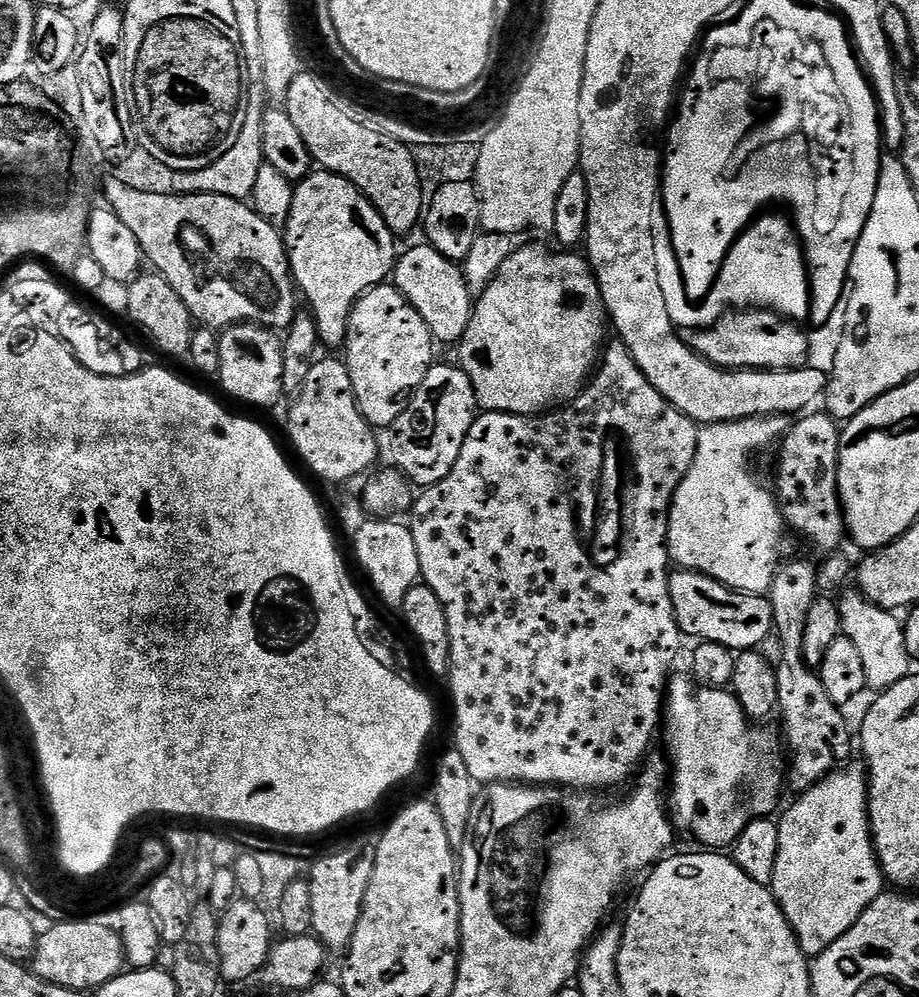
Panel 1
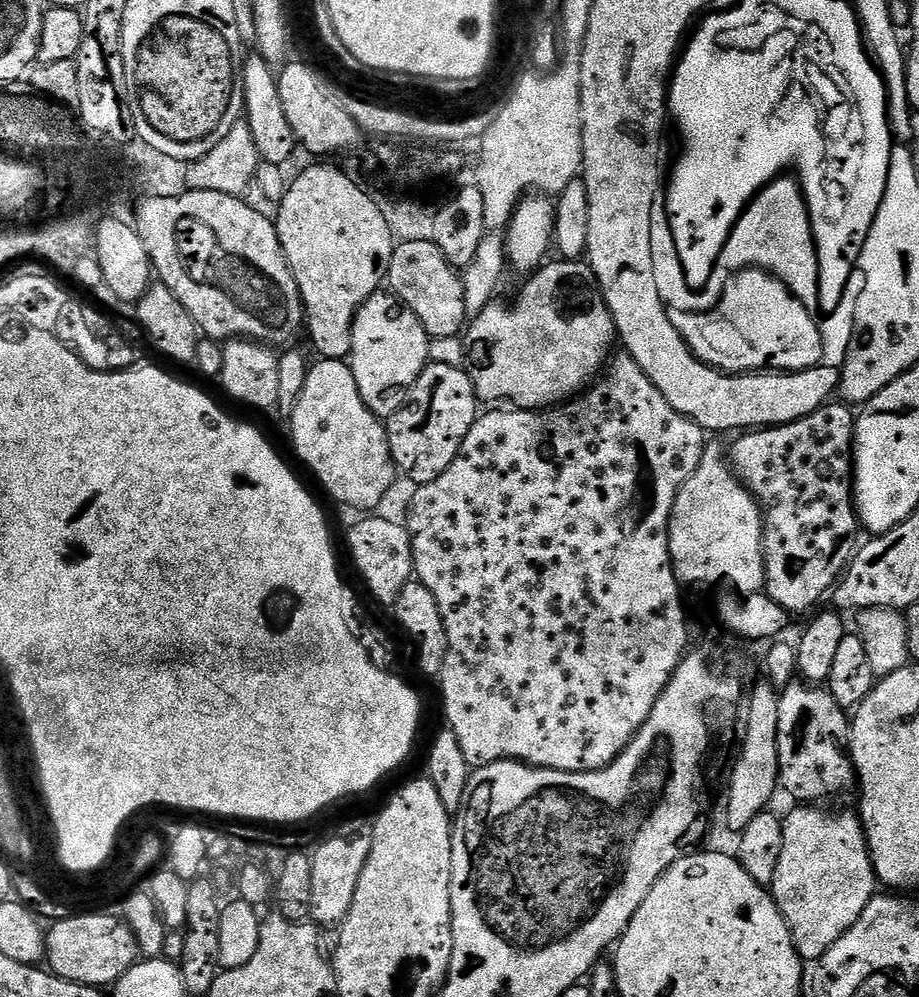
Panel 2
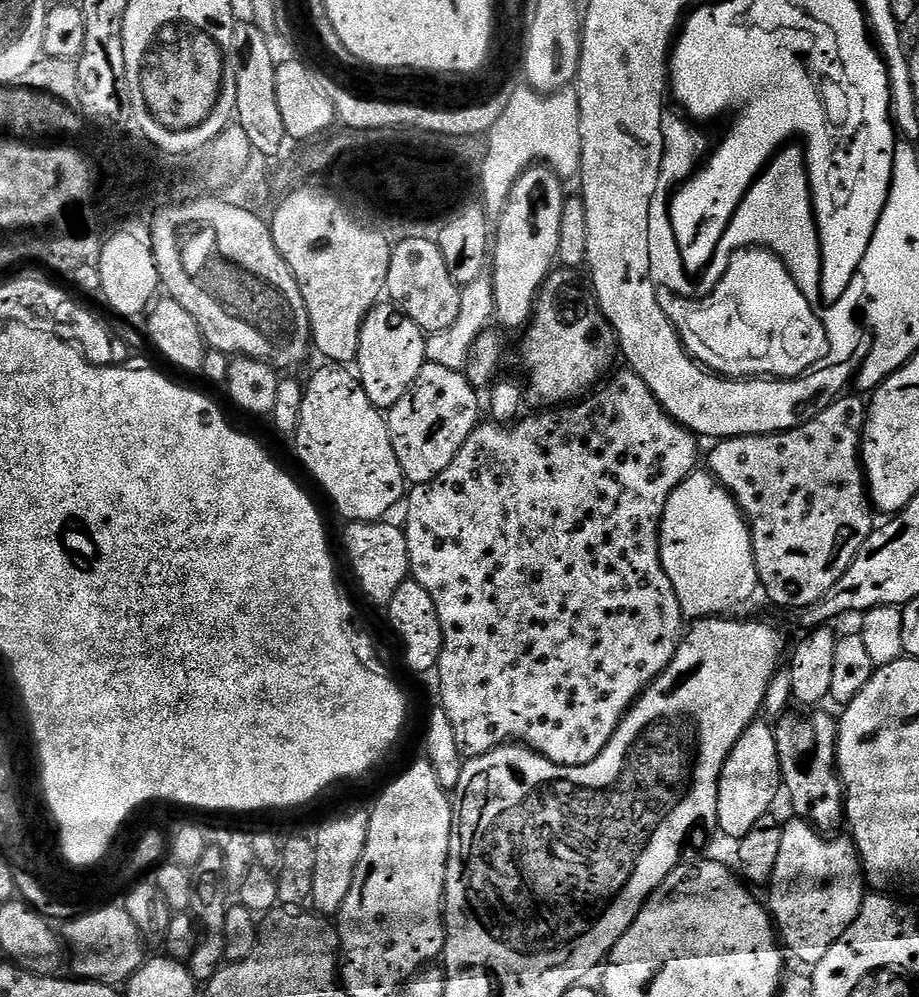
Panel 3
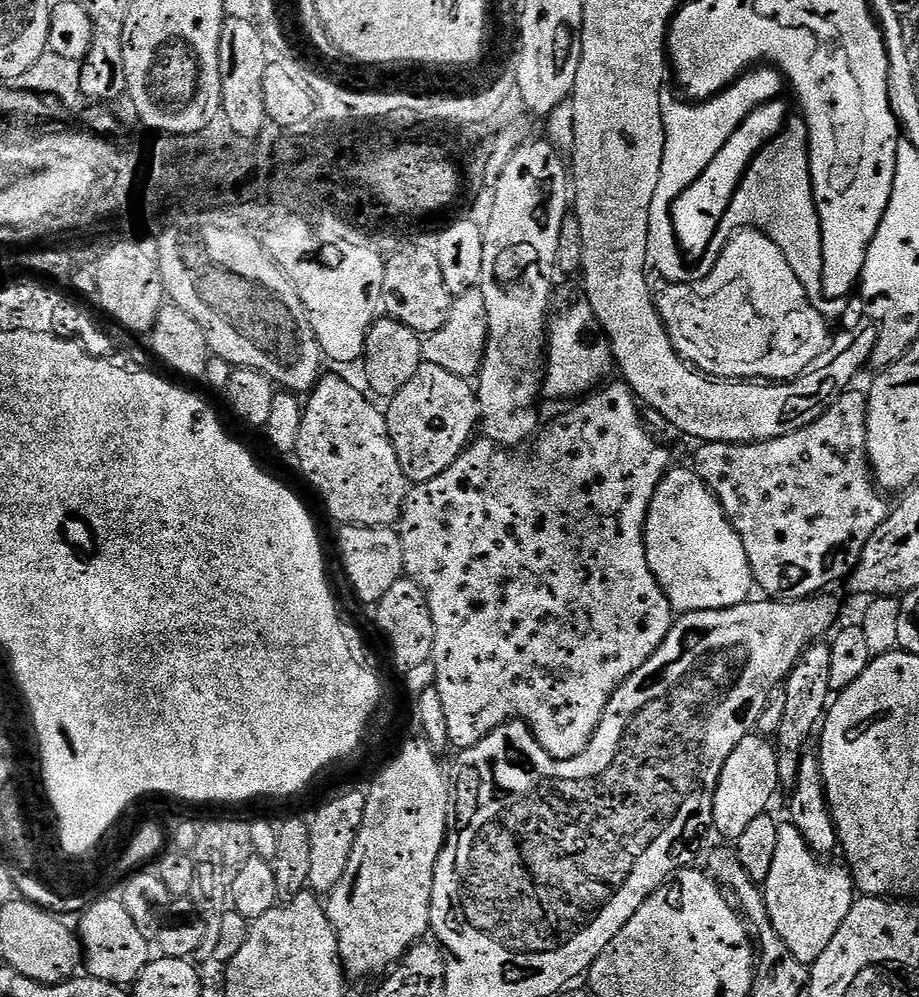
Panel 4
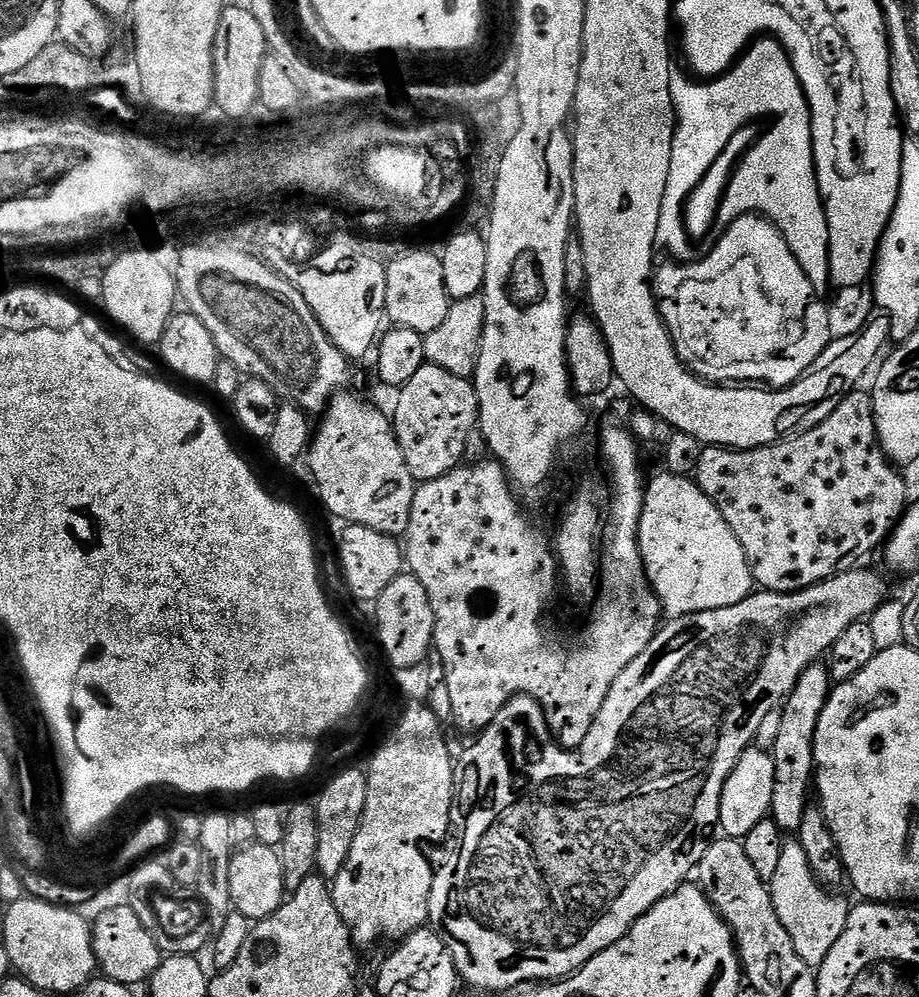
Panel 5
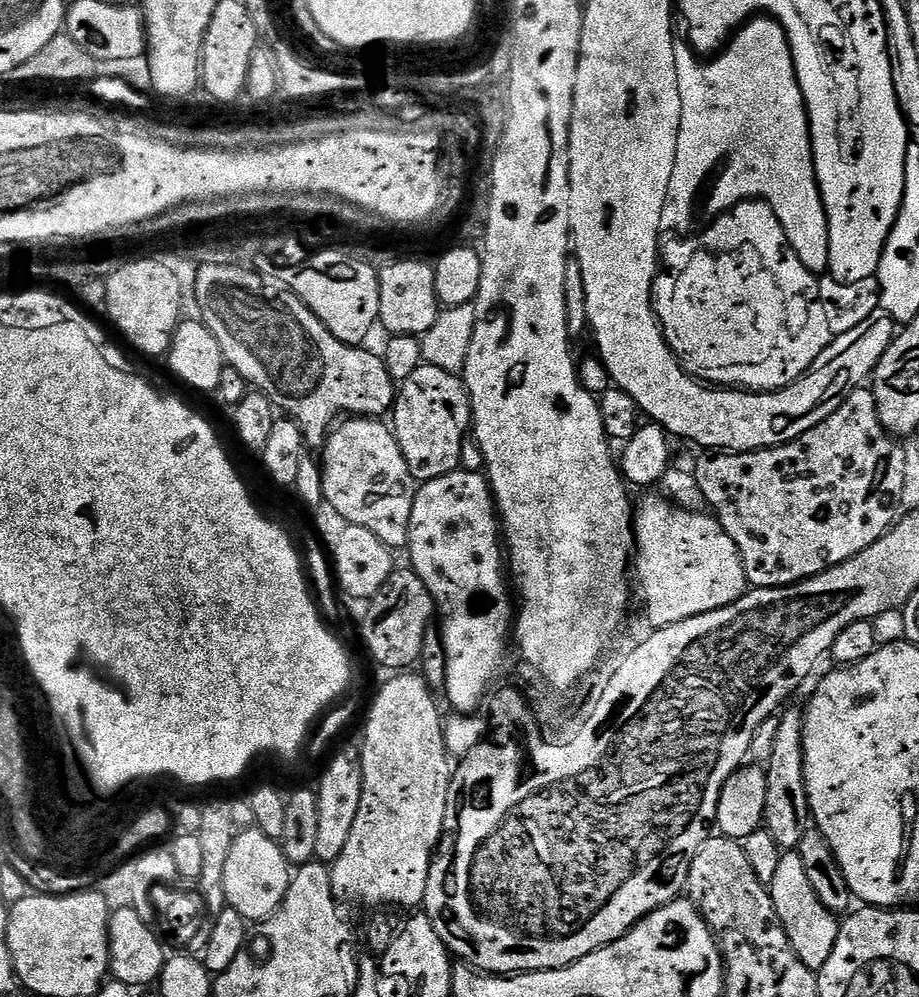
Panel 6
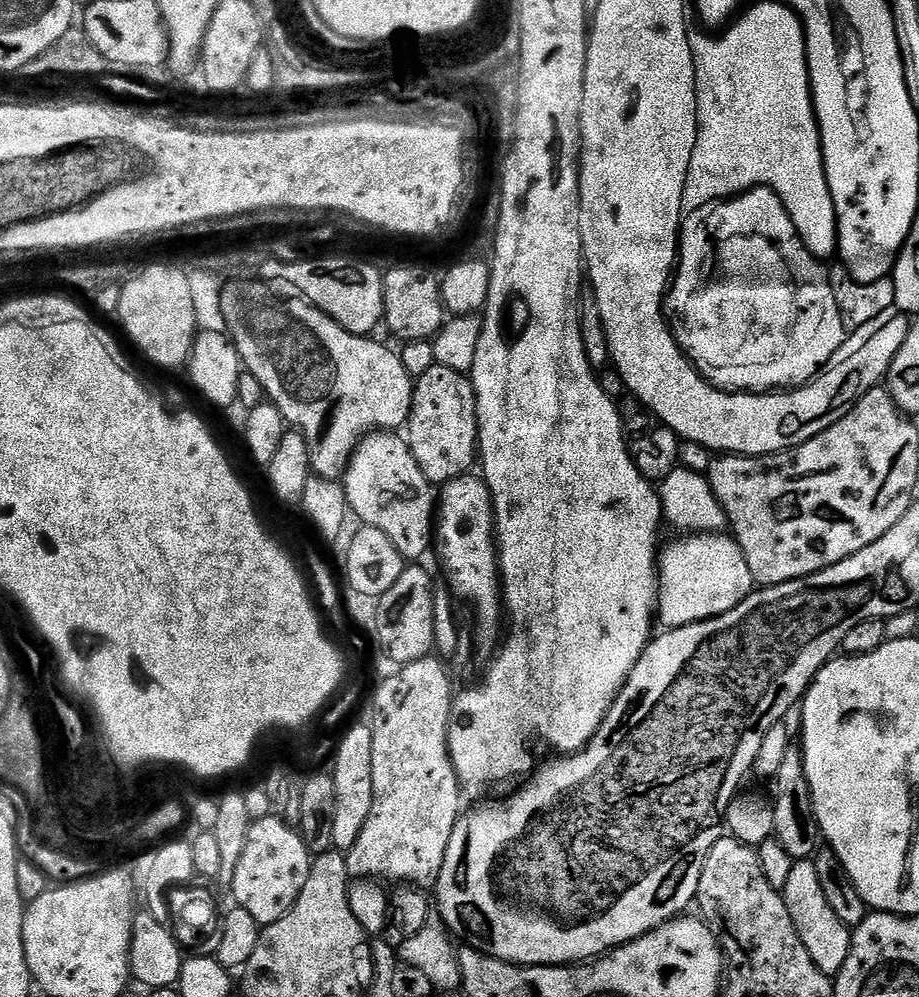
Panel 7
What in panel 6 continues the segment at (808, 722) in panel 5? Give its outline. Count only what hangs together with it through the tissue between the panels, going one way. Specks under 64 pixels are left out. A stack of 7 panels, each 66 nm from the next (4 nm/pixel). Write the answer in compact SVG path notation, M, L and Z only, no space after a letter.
M788 712L779 717L780 725L772 736L772 753L768 756L767 796L764 812L766 830L784 850L794 850L812 828L808 790L804 782L804 727L805 717Z

